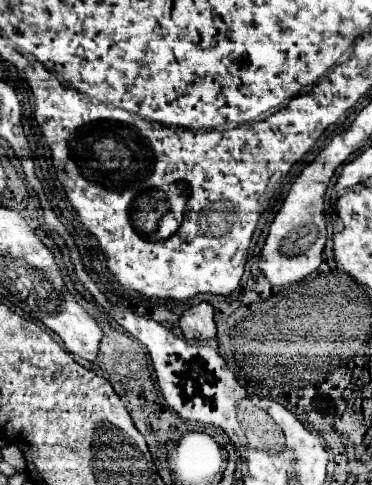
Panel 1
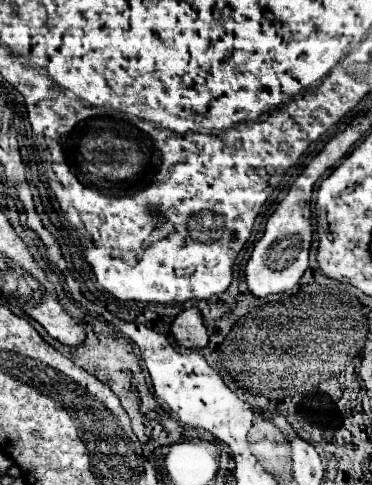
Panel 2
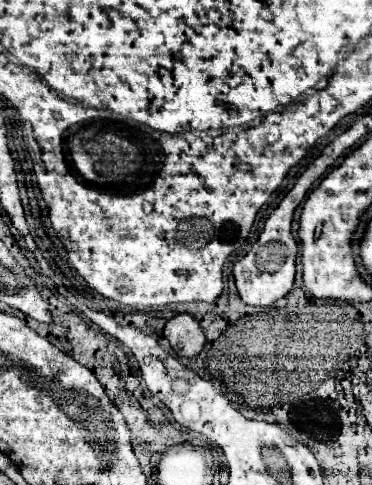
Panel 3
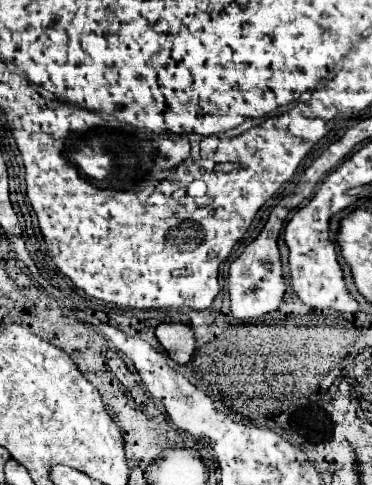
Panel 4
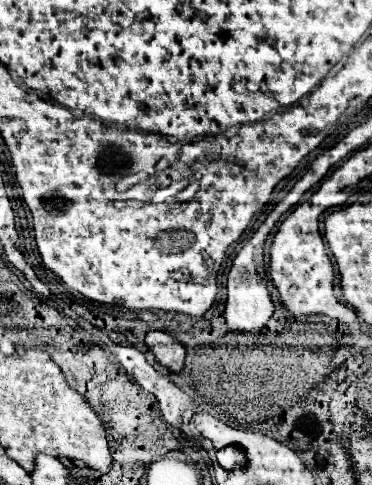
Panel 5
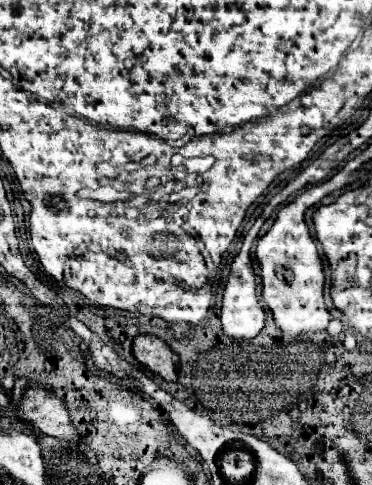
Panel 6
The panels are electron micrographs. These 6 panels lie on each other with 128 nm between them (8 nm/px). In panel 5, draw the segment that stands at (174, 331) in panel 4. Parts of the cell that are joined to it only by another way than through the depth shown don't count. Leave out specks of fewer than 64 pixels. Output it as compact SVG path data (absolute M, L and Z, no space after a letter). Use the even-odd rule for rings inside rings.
M152 330L146 334L146 346L170 372L182 370L186 348L174 336L162 330Z

